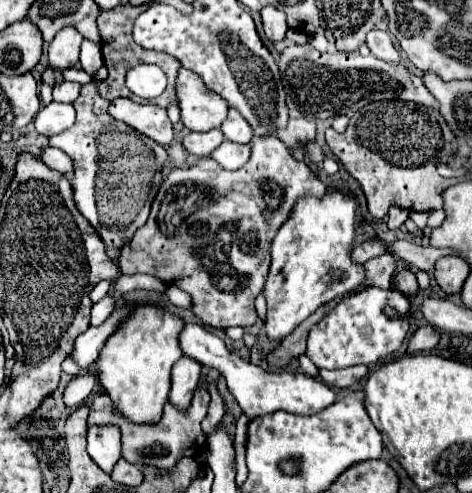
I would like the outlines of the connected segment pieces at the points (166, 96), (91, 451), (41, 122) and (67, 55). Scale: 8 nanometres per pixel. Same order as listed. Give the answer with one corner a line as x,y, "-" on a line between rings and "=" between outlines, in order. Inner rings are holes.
147,4
145,6
132,7
132,5
118,5
110,11
102,11
100,17
98,17
98,27
100,27
100,35
102,35
102,55
104,55
104,65
108,67
108,79
102,81
98,85
98,91
104,99
112,101
116,97
130,97
133,101
136,101
140,104
154,104
158,107
168,107
168,105
176,105
178,99
176,99
176,91
174,91
174,81
176,81
176,73
180,69
180,63
170,57
170,55
164,55
160,51
150,51
150,49
144,49
144,47
138,47
138,43
134,43
134,37
132,37
132,27
134,27
134,19
138,17
143,11
147,9
-
138,63
154,63
158,65
166,77
168,77
168,87
166,91
156,97
156,99
142,99
136,97
134,93
130,93
130,89
126,87
124,83
124,75
130,67
138,65
=
92,427
88,431
88,455
106,473
112,471
120,459
120,431
118,427
=
56,103
42,107
34,119
34,125
38,133
42,135
54,135
64,129
68,129
74,123
74,107
70,103
=
66,27
62,29
56,37
54,43
50,43
48,49
48,57
50,57
50,69
42,75
42,83
48,83
50,87
54,85
52,79
52,69
70,69
78,63
78,55
80,55
80,43
82,43
82,35
72,29

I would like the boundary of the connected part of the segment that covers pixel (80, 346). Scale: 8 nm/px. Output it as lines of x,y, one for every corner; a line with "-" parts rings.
130,305
116,309
100,327
90,327
88,331
84,331
76,339
70,357
80,367
80,373
88,373
90,371
90,365
96,363
96,357
98,357
98,353
100,353
106,337
110,337
116,331
116,327
128,315
128,311
130,311

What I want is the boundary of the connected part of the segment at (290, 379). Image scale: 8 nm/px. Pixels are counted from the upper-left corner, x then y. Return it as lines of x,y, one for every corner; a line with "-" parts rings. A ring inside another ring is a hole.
186,323
184,331
180,335
180,347
182,347
184,355
196,359
202,365
218,369
226,377
230,393
234,395
234,399
238,401
242,413
248,419
256,419
256,417
268,415
272,411
286,411
286,413
304,415
304,417
306,415
316,415
316,411
322,411
322,409
330,407
332,401
334,401
332,389
328,385
324,385
322,381
316,381
314,377
308,377
304,373
264,371
262,367
240,359
236,353
230,353
226,349
224,341
220,337
208,333
202,325

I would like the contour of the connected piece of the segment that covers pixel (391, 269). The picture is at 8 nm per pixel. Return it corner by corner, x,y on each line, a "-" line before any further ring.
384,253
380,257
374,257
374,259
366,261
364,267
366,267
366,281
364,281
362,289
370,287
370,285
388,289
390,287
390,279
396,273
396,257
390,255
390,253

